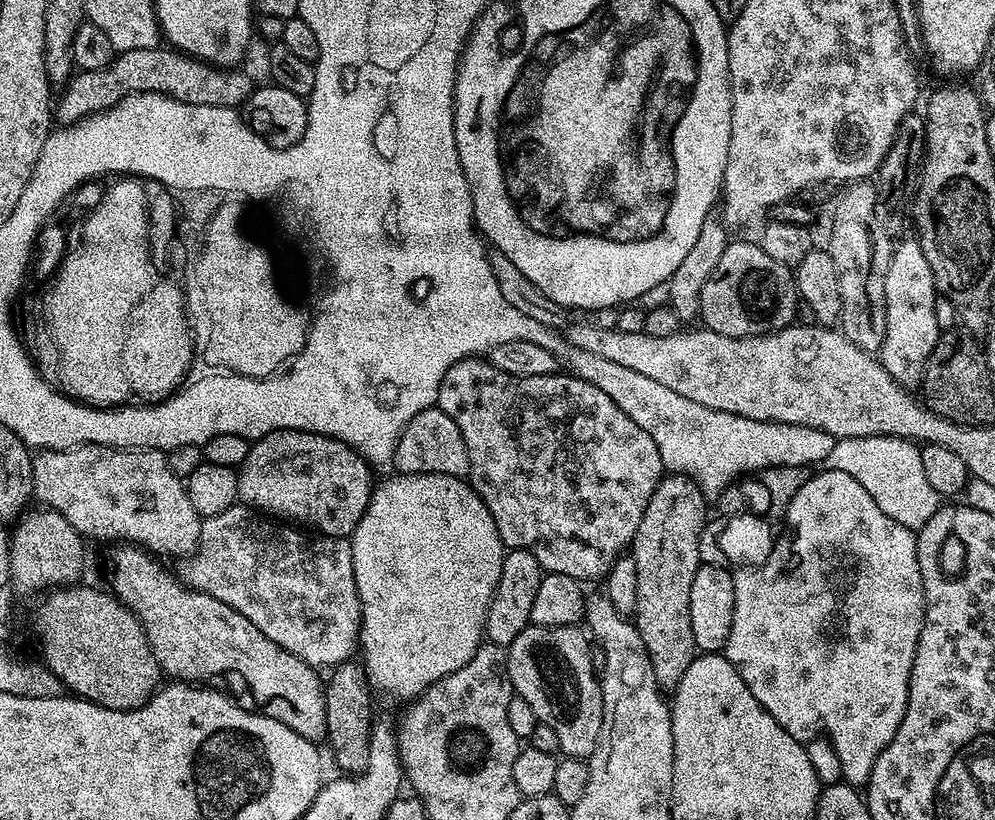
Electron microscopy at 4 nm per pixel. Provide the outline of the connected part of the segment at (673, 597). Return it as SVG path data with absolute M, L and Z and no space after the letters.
M679 474L665 475L661 479L660 485L654 490L654 494L646 506L646 514L642 514L642 522L638 522L638 530L634 534L630 545L630 555L637 566L637 606L634 613L634 623L638 632L642 634L642 642L646 642L646 650L650 654L650 662L654 666L654 678L660 683L661 689L664 690L675 689L676 684L682 682L682 674L686 674L686 669L690 667L690 662L694 662L698 655L698 649L694 642L694 630L690 626L690 586L694 586L694 574L702 563L699 554L699 540L706 523L704 503L706 503L706 497L695 480Z

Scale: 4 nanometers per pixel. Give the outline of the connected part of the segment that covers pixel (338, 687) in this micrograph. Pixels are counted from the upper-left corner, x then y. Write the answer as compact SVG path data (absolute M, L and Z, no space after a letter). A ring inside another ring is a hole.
M359 663L335 665L324 688L326 706L326 744L332 747L332 756L344 774L359 774L368 768L368 744L372 741L372 696L368 693L369 677Z

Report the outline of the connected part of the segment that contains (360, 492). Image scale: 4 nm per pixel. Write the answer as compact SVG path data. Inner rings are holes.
M283 428L249 447L236 477L240 500L249 509L292 526L313 528L308 530L321 536L348 538L372 500L372 475L368 461L350 445L317 432Z

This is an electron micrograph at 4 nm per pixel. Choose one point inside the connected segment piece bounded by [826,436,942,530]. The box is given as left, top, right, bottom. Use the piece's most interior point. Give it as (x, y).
(889, 468)

